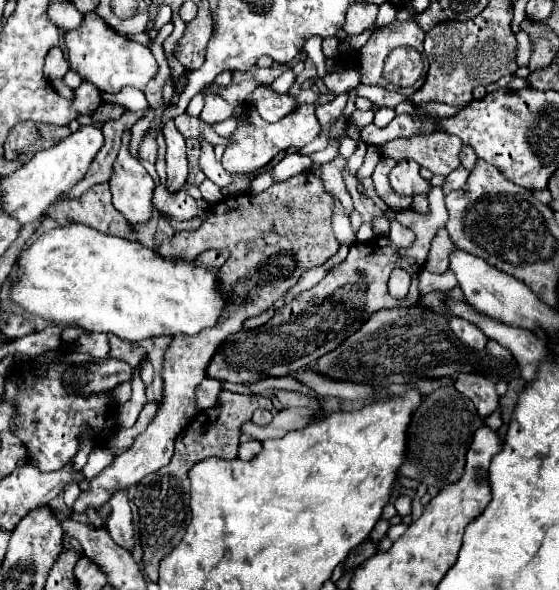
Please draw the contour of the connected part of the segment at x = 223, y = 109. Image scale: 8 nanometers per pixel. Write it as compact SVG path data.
M209 95L205 98L205 104L200 113L202 121L209 125L221 122L233 114L234 107L219 96Z

